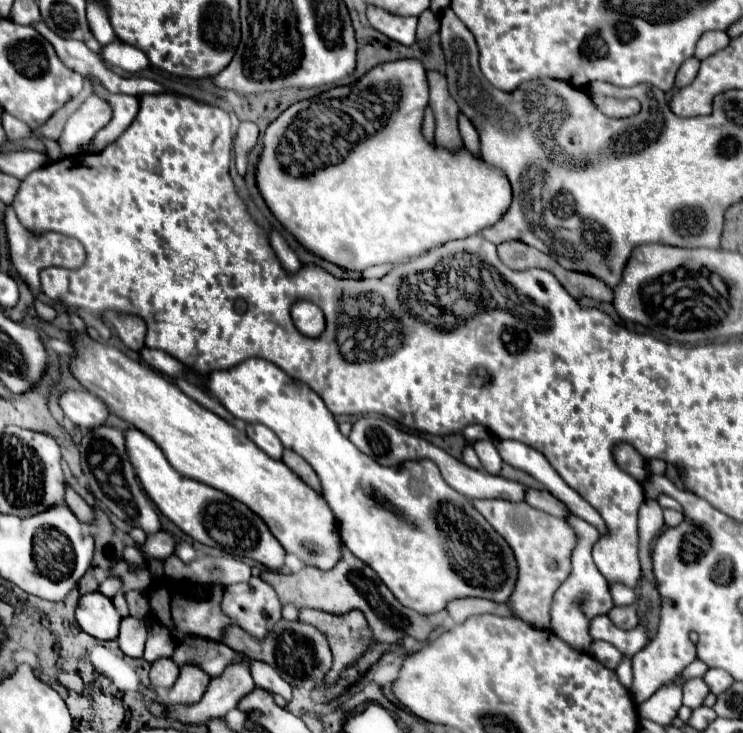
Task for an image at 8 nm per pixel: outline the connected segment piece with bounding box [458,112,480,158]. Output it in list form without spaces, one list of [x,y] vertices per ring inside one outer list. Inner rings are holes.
[[[462,112],[458,116],[458,126],[460,126],[460,134],[462,134],[462,140],[464,140],[464,146],[470,152],[474,152],[476,158],[480,158],[480,138],[478,138],[478,132],[476,132],[472,122]]]

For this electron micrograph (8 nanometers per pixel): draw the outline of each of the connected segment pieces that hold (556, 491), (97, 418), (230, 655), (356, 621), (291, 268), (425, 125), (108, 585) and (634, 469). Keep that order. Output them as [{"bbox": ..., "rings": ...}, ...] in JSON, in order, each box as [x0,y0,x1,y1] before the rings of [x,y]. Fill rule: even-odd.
[{"bbox":[494,440,606,534],"rings":[[[494,440],[494,444],[506,464],[536,478],[550,494],[554,494],[558,500],[562,500],[572,514],[576,514],[576,516],[584,518],[586,522],[590,522],[592,526],[596,526],[600,530],[600,534],[606,532],[606,524],[600,518],[600,514],[560,478],[560,474],[544,458],[544,454],[540,454],[538,450],[534,450],[522,442],[516,442],[516,440]]]},{"bbox":[58,390,108,430],"rings":[[[66,390],[58,396],[58,404],[64,414],[82,430],[94,428],[108,418],[108,408],[86,390]]]},{"bbox":[172,636,236,678],"rings":[[[186,636],[172,654],[174,662],[178,666],[190,662],[198,664],[202,670],[206,670],[212,678],[218,676],[232,660],[236,660],[236,652],[228,648],[222,642],[200,638],[200,636]],[[208,666],[208,668],[206,668]]]},{"bbox":[298,610,376,686],"rings":[[[302,610],[298,620],[304,622],[304,624],[316,626],[316,630],[320,630],[320,632],[324,632],[324,636],[328,636],[328,642],[330,642],[330,648],[332,648],[332,654],[334,654],[334,666],[328,672],[328,676],[324,678],[326,686],[334,686],[340,680],[340,672],[354,666],[376,644],[376,640],[372,636],[360,634],[364,628],[368,628],[368,622],[364,620],[364,614],[360,610],[352,610],[352,612],[340,614],[340,616],[334,616],[330,612],[322,612],[322,610]]]},{"bbox":[270,230,302,274],"rings":[[[272,230],[272,234],[270,234],[270,244],[272,244],[272,248],[274,248],[274,252],[276,252],[282,268],[284,268],[288,274],[296,274],[296,272],[302,268],[298,256],[292,252],[292,248],[286,244],[286,240],[284,240],[278,232],[274,232],[274,230]]]},{"bbox":[422,106,436,142],"rings":[[[426,106],[426,110],[424,110],[424,120],[422,120],[422,132],[426,134],[426,140],[428,140],[428,142],[434,142],[434,128],[436,128],[436,122],[434,122],[432,108]]]},{"bbox":[100,576,122,594],"rings":[[[110,576],[110,578],[106,578],[102,584],[100,584],[100,592],[104,594],[104,592],[112,592],[112,594],[116,594],[118,590],[122,588],[122,578],[120,576]]]},{"bbox":[616,446,648,480],"rings":[[[618,446],[616,448],[616,462],[620,464],[620,468],[624,468],[628,474],[636,476],[638,480],[644,480],[648,474],[648,466],[642,460],[642,456],[630,448],[630,446]]]}]

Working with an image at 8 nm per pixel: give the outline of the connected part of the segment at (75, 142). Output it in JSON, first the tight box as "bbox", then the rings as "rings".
{"bbox":[58,96,112,156],"rings":[[[96,96],[86,100],[84,106],[80,106],[70,116],[70,120],[64,126],[62,136],[58,138],[62,152],[66,156],[80,154],[80,146],[90,142],[92,136],[110,122],[110,118],[112,118],[112,110],[106,102],[98,100]]]}

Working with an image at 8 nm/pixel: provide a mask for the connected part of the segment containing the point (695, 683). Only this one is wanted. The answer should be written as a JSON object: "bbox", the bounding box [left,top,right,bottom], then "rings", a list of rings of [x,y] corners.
{"bbox":[684,678,710,708],"rings":[[[692,678],[692,680],[686,680],[684,682],[684,704],[690,706],[690,708],[698,708],[704,704],[706,696],[710,694],[710,688],[708,684],[704,684],[702,678]]]}

